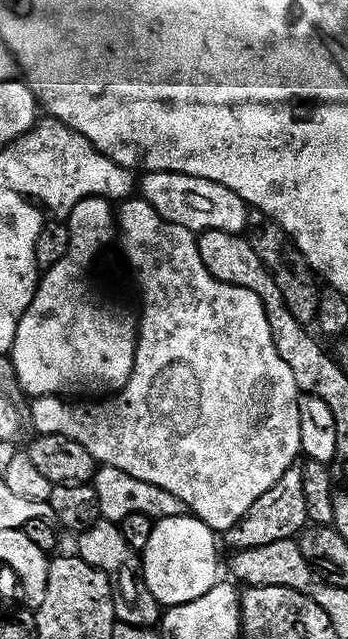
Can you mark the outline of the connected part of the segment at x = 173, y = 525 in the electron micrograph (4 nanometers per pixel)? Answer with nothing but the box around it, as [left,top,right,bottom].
[141,513,221,608]

